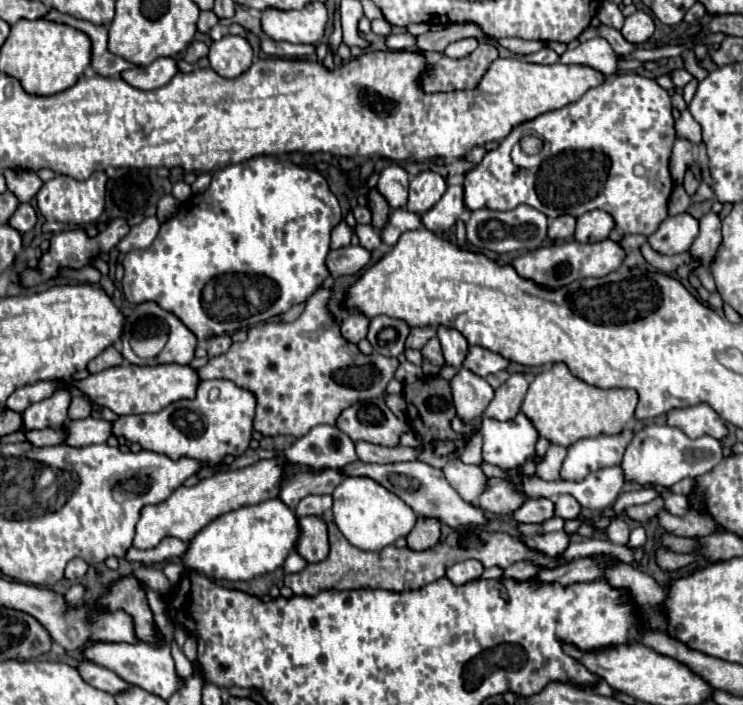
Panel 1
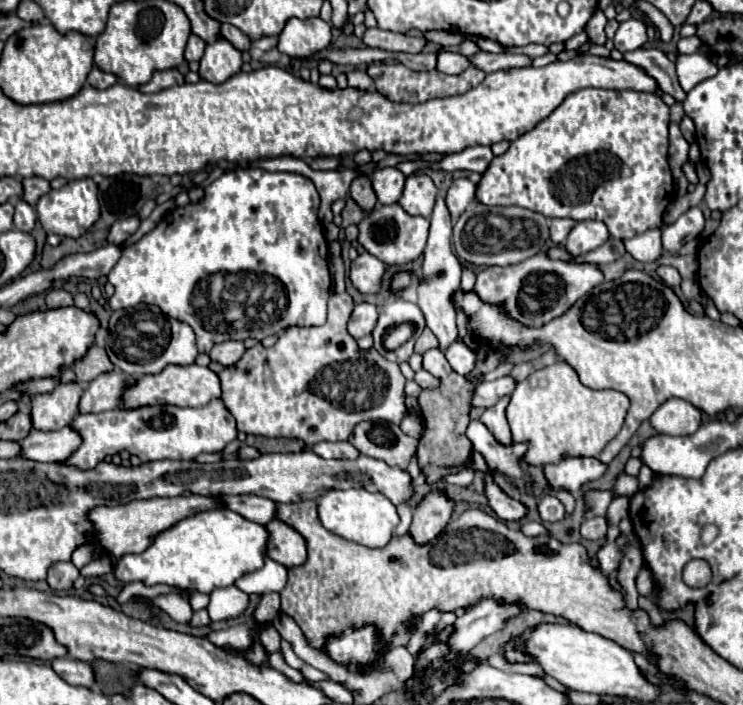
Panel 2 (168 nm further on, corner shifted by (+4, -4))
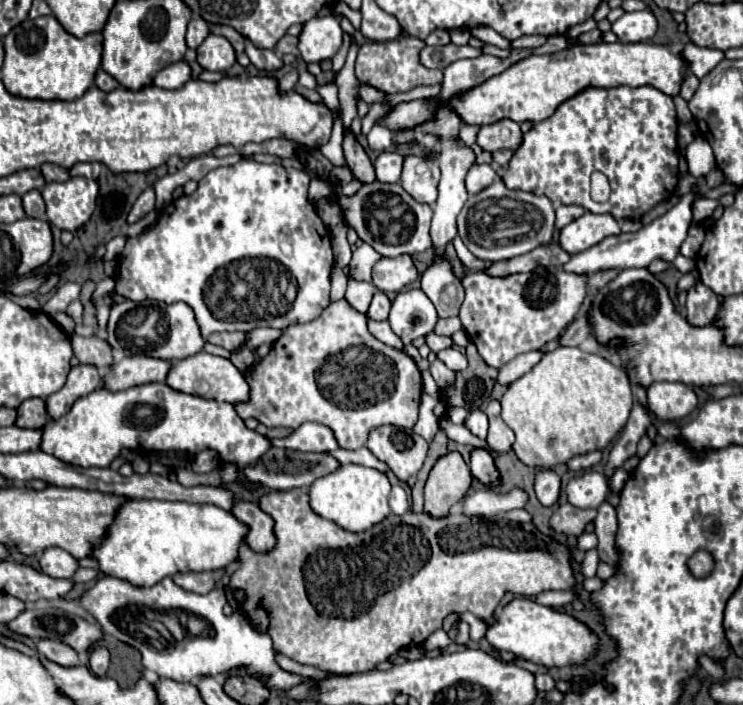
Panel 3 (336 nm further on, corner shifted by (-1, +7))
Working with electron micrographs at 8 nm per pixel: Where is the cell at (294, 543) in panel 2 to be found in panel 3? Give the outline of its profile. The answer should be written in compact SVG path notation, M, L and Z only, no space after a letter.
M239 500L239 504L235 504L235 508L231 512L235 514L235 518L243 520L249 526L247 546L253 552L267 554L269 550L275 548L275 544L277 544L275 520L267 512L263 512L257 504L245 502L245 500Z

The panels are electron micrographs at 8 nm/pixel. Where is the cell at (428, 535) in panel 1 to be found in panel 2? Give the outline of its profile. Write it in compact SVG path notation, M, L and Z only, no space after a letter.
M430 491L420 505L414 509L414 519L410 525L410 535L416 543L430 543L450 521L454 509L454 501L442 491Z

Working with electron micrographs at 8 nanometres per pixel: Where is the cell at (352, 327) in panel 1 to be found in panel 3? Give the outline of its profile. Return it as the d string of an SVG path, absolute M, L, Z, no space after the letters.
M377 292L369 304L369 310L367 310L367 316L371 320L387 320L387 312L391 308L391 300L383 294L383 292Z

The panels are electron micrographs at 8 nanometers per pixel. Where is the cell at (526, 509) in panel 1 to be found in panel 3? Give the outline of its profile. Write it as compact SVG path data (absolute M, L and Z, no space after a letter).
M473 450L471 454L471 474L481 482L481 484L487 484L487 486L499 486L501 482L501 474L491 458L491 454L487 450Z

